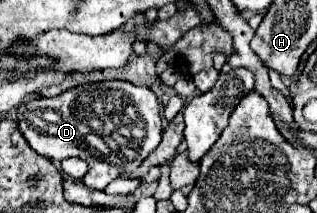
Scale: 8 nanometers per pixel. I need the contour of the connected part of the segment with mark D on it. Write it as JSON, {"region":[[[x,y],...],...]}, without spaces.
{"region":[[[125,80],[89,82],[55,98],[23,102],[17,108],[17,126],[29,146],[49,160],[71,156],[87,160],[89,172],[83,182],[95,190],[103,190],[111,180],[137,170],[161,142],[157,96],[147,86],[135,86]]]}

